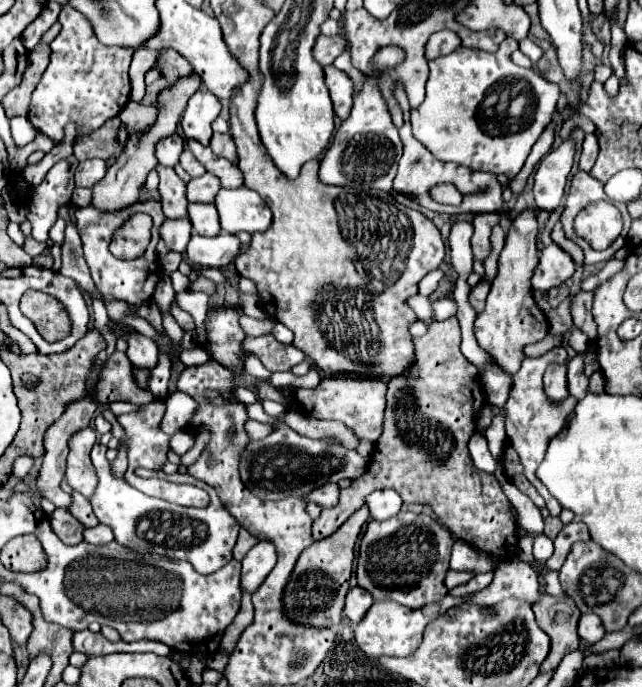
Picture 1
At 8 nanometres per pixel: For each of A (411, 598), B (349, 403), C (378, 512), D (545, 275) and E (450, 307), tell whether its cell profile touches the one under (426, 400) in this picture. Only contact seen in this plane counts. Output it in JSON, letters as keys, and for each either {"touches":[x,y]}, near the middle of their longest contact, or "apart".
{"A":{"touches":[442,525]},"B":{"touches":[384,411]},"C":{"touches":[386,488]},"D":"apart","E":{"touches":[444,319]}}

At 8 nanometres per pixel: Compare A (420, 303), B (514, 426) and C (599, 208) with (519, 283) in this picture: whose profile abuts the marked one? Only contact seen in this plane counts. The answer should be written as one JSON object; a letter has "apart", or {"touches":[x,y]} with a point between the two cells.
{"A":"apart","B":{"touches":[519,368]},"C":"apart"}

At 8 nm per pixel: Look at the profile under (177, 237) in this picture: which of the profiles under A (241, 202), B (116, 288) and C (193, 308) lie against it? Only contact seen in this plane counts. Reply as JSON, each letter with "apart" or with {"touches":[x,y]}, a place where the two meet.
{"A":"apart","B":{"touches":[160,227]},"C":"apart"}

